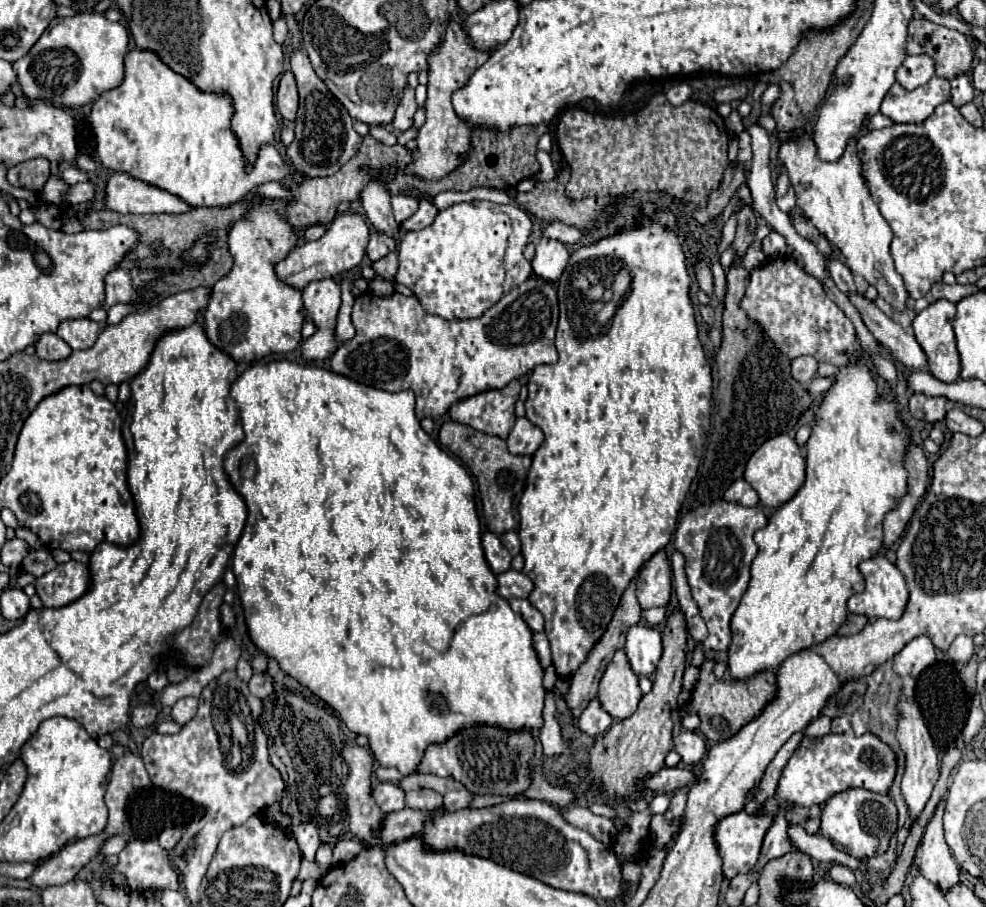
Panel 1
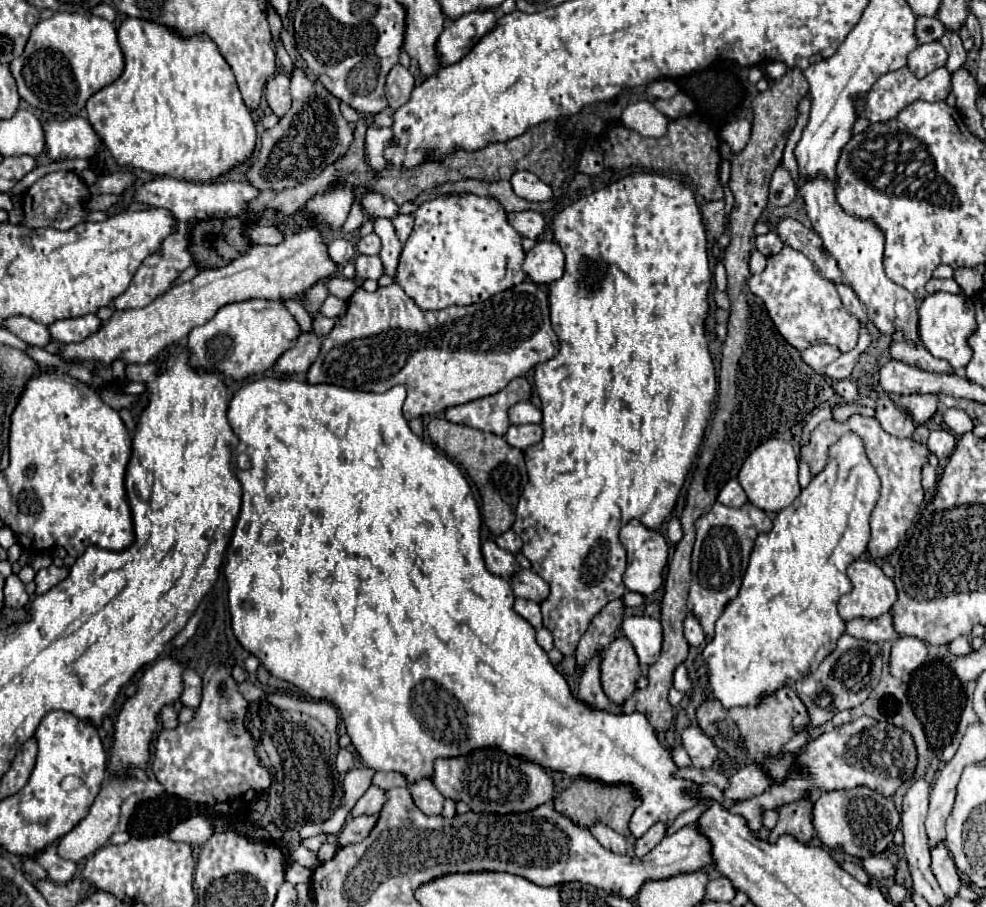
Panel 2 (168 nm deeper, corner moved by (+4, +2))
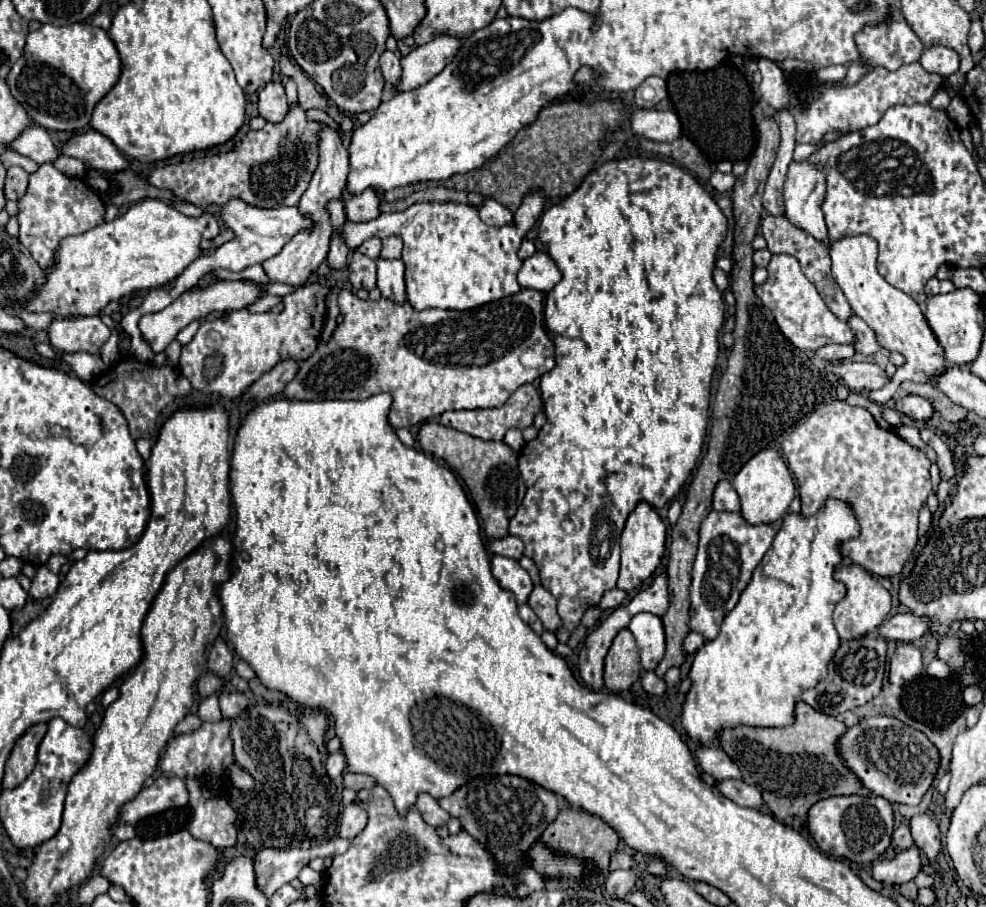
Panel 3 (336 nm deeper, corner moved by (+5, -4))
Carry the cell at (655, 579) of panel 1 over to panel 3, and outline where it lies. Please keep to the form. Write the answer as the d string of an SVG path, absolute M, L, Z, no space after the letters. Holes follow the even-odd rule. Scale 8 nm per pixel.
M639 502L629 514L621 534L621 572L619 572L617 588L625 592L639 588L659 566L663 552L665 552L665 524L659 512L649 502Z

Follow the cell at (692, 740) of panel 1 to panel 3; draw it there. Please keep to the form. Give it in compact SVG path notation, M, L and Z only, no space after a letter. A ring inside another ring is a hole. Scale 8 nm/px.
M699 746L697 752L697 762L705 774L711 774L717 780L739 780L741 772L737 764L729 756L725 756L723 748L717 746Z

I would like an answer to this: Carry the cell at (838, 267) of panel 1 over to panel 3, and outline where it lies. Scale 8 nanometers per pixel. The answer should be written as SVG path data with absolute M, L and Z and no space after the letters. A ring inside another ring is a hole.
M851 316L847 324L849 324L849 328L851 328L853 336L855 336L855 340L853 340L855 352L859 352L863 356L873 356L873 354L877 354L881 350L881 346L875 340L875 332L859 316Z

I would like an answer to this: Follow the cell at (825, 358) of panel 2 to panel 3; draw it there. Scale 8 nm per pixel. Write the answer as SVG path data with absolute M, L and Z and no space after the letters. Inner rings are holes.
M827 344L827 346L819 348L815 354L817 354L819 358L827 360L827 362L837 362L837 360L853 358L855 350L853 350L853 344Z

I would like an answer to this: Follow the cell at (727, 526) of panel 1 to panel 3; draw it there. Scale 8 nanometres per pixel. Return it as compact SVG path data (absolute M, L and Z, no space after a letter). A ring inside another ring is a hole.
M709 512L701 524L699 550L691 572L691 630L701 632L705 640L713 640L717 636L721 620L735 608L741 592L749 584L753 570L765 556L775 534L777 530L771 524L751 526L737 512Z

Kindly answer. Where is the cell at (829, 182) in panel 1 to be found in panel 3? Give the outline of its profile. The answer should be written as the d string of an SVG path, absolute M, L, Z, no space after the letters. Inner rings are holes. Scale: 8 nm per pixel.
M847 236L835 244L829 244L833 260L833 278L845 292L851 310L865 320L875 332L877 342L889 350L905 356L905 364L897 368L892 380L884 388L869 392L869 398L884 405L893 398L903 380L911 382L933 382L947 370L945 352L921 314L919 304L899 288L887 284L877 272L877 242L869 236Z

